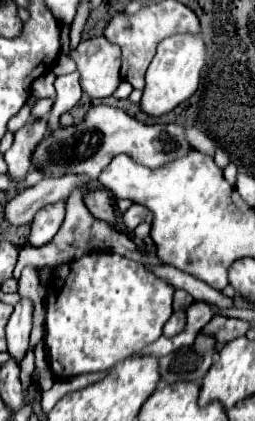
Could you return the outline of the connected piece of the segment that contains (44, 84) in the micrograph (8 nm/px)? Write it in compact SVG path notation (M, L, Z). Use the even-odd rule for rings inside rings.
M45 73L45 75L41 75L41 77L37 77L35 81L33 81L33 85L31 85L31 95L35 95L35 97L55 97L55 87L53 87L53 79L55 79L55 75L53 73Z

